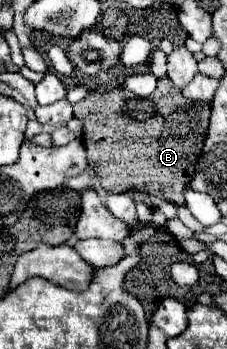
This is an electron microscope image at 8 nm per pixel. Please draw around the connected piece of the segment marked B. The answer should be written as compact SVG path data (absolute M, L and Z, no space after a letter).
M164 76L148 98L132 96L132 92L124 88L104 94L90 92L84 100L74 104L74 116L84 124L82 142L88 160L98 164L98 180L108 194L138 188L166 202L184 206L182 192L192 180L208 130L208 104L202 106L186 100L176 92L168 76Z

